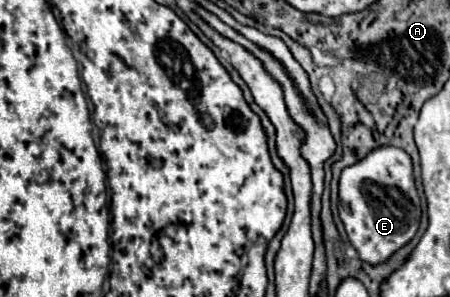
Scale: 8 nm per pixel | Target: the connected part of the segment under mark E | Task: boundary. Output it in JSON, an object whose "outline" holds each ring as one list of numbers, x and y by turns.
{"outline":[[383,145,365,155,359,163,341,171,339,217,351,245,365,263,377,265,413,239,421,219,419,195,413,183,413,163,407,151]]}

